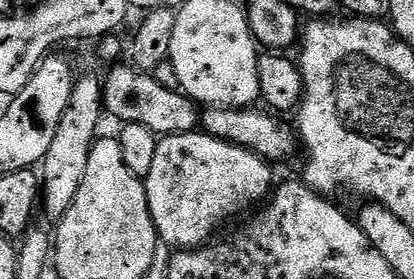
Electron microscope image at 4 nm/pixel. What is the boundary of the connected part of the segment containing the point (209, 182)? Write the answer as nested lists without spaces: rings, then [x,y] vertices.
[[[204,132],[170,134],[157,143],[155,168],[147,179],[149,211],[154,214],[157,232],[162,243],[173,248],[201,248],[228,218],[252,208],[256,202],[264,203],[274,189],[274,167],[257,154],[233,146]]]

